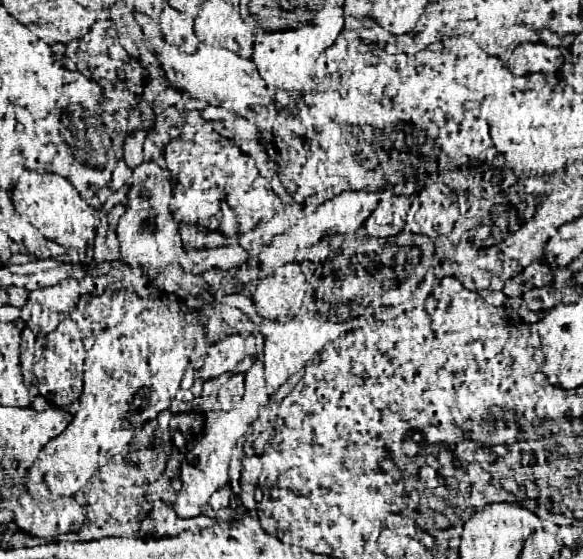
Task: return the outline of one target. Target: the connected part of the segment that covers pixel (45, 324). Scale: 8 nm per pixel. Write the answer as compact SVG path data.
M67 277L57 285L31 291L25 307L21 309L21 315L37 335L43 335L53 331L57 323L75 309L79 299L79 281L75 277Z

